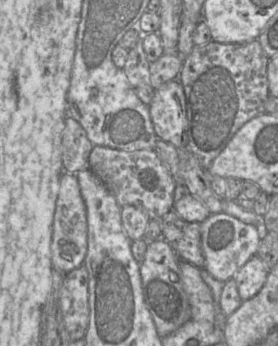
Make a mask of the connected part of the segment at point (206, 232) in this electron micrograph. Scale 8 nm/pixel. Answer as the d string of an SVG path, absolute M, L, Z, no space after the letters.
M220 212L211 214L200 226L204 269L219 281L233 279L235 273L257 253L261 238L257 228L251 224Z

